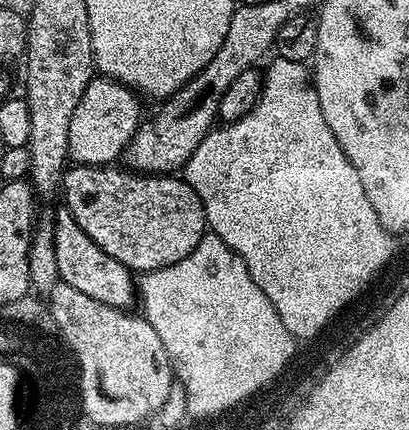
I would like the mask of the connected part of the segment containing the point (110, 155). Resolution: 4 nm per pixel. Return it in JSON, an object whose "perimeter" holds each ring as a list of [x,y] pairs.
{"perimeter":[[[102,75],[92,79],[89,87],[85,87],[85,95],[81,95],[81,103],[77,103],[73,119],[69,122],[68,158],[77,165],[110,166],[118,162],[141,124],[139,101],[140,94],[120,81],[112,81]]]}

